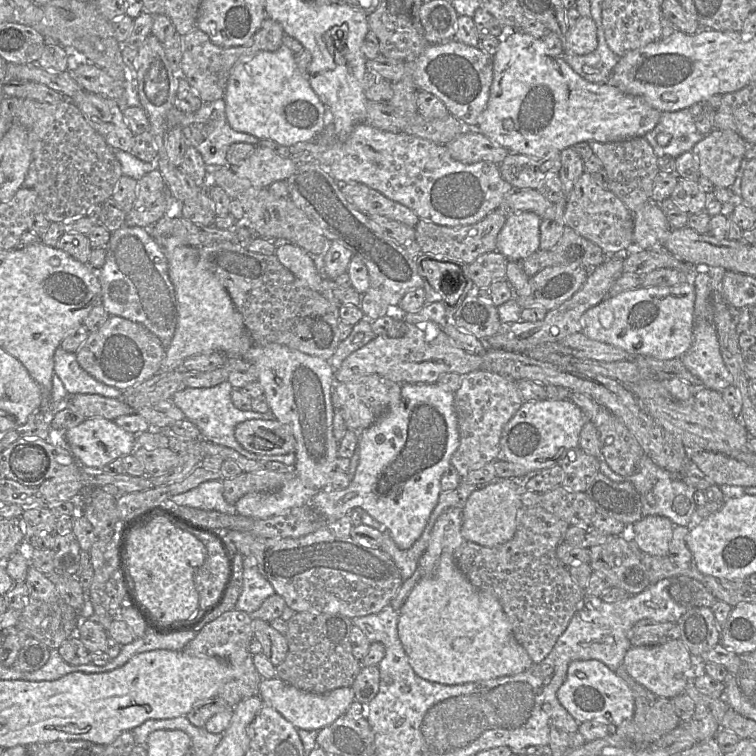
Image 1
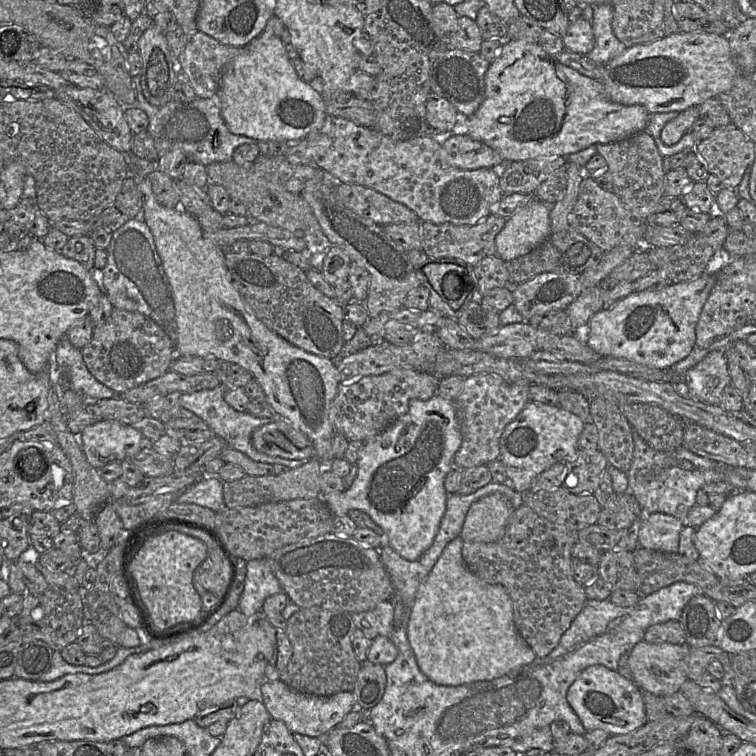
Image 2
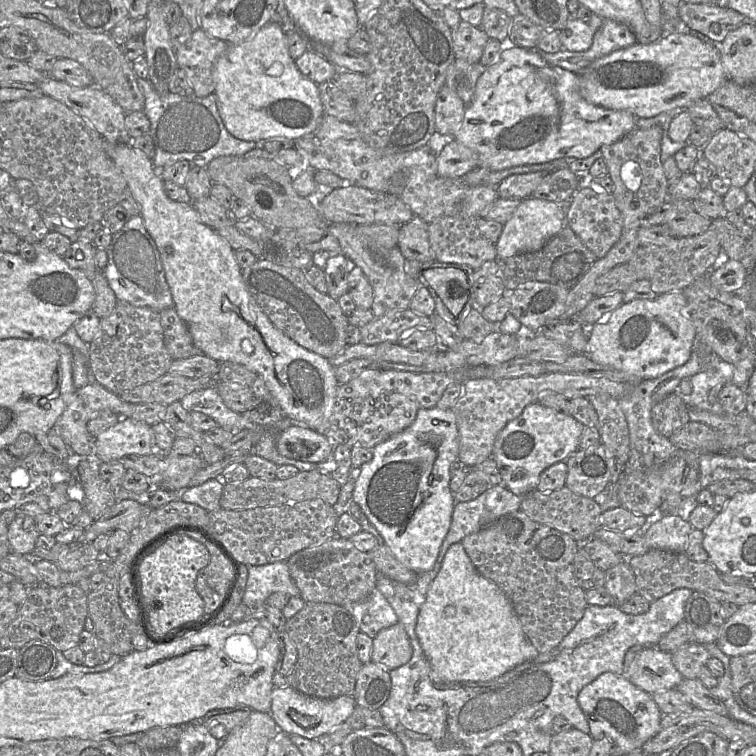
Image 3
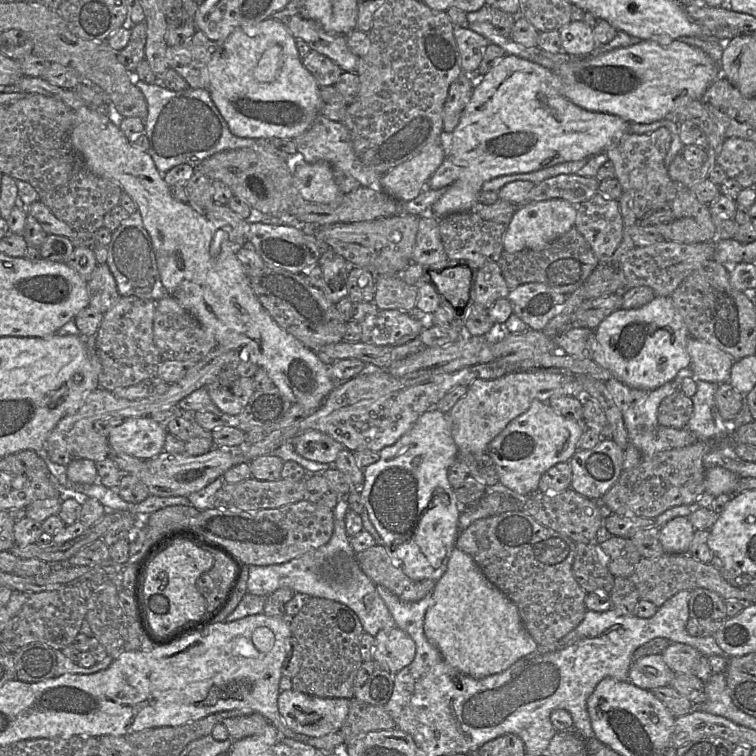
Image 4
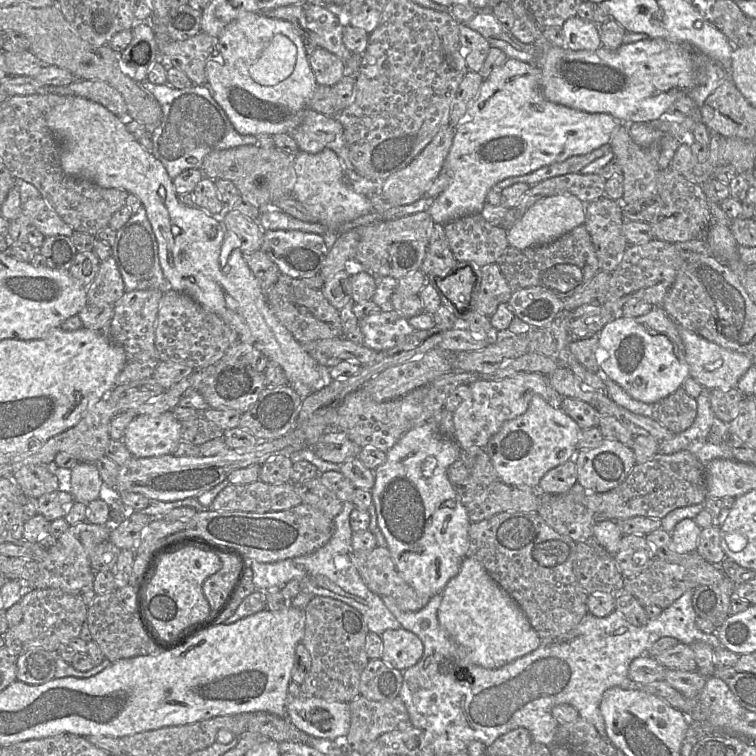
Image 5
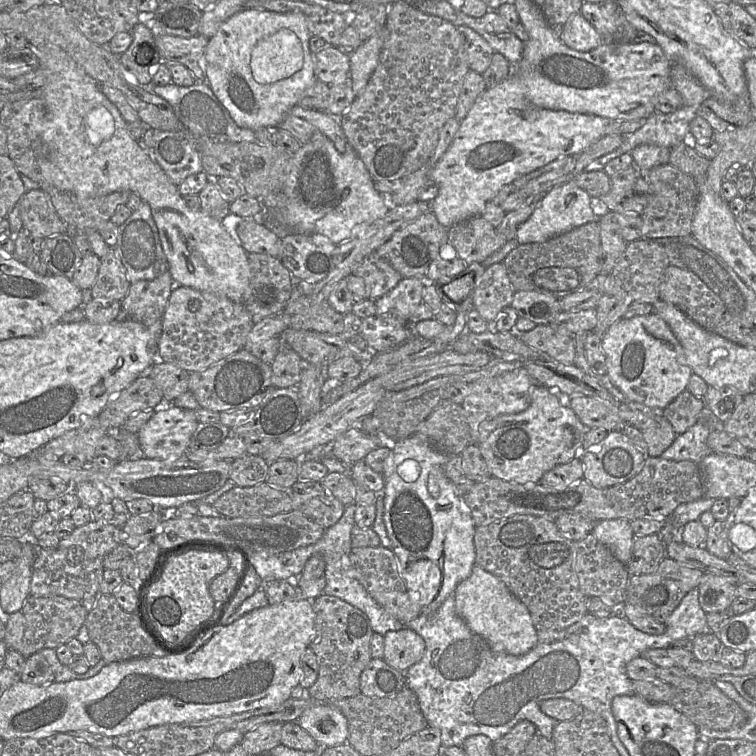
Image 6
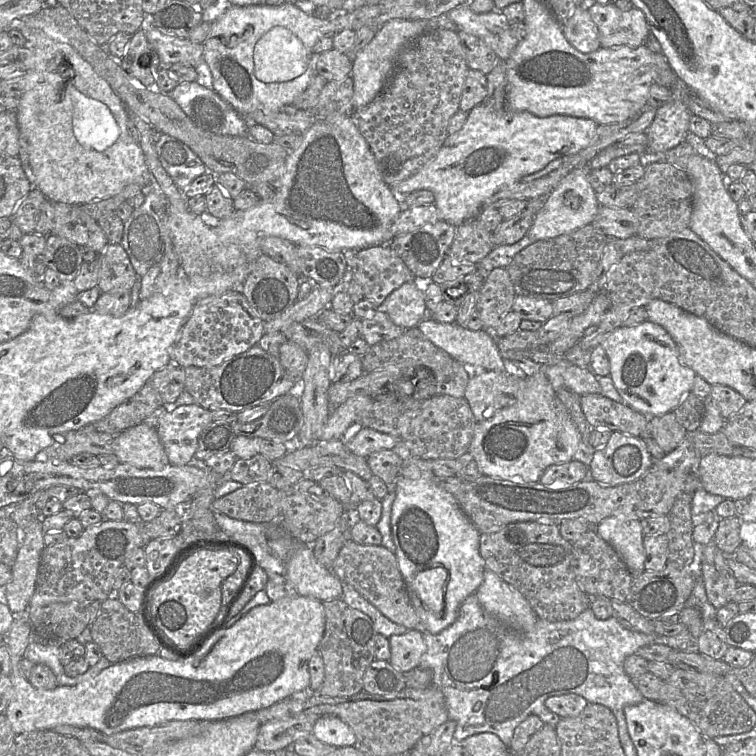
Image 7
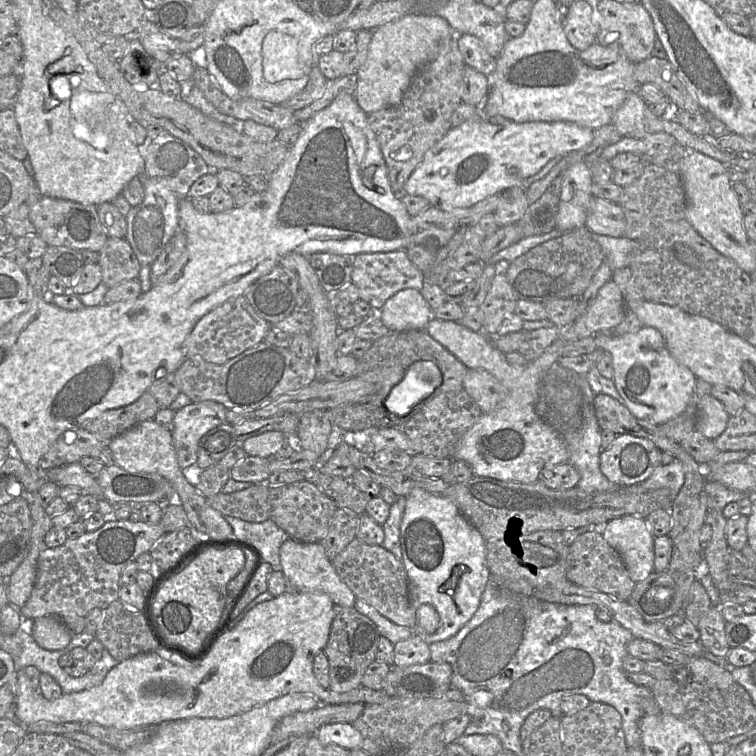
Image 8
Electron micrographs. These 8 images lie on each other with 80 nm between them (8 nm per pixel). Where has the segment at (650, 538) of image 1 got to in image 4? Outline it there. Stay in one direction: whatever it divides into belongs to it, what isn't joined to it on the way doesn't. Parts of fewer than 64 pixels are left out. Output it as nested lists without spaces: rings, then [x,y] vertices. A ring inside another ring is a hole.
[[[675,517],[668,521],[659,533],[659,540],[666,553],[688,553],[695,528],[688,517]]]

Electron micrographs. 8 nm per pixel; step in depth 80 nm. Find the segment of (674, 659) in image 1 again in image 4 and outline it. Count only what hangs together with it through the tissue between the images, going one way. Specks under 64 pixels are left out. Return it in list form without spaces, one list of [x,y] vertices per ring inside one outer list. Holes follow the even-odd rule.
[[[662,654],[643,656],[634,660],[628,672],[629,682],[647,690],[669,686],[674,676],[675,672],[664,662]]]

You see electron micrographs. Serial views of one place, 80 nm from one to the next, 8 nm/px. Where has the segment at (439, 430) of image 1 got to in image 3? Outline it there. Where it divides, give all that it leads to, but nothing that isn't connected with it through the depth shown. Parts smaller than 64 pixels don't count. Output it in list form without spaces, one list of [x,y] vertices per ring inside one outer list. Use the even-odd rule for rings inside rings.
[[[420,409],[409,427],[378,443],[371,461],[358,469],[352,501],[361,507],[395,558],[417,573],[434,567],[451,525],[456,500],[450,489],[450,469],[458,460],[459,446],[452,409]]]

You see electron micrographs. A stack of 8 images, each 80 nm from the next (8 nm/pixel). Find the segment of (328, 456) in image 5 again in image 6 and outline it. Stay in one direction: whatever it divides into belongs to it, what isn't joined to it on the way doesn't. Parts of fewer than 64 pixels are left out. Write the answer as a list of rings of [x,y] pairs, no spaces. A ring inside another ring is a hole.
[[[349,428],[333,441],[332,456],[346,465],[352,465],[364,460],[365,456],[374,449],[386,446],[393,448],[397,440],[391,439],[384,433],[376,436],[369,435],[355,428]]]

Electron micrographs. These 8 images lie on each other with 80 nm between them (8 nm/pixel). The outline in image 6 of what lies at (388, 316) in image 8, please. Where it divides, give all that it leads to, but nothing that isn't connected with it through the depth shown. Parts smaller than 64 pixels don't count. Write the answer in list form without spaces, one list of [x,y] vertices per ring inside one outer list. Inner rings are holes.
[[[402,278],[389,292],[394,303],[394,313],[404,319],[410,319],[418,305],[423,301],[423,278]]]

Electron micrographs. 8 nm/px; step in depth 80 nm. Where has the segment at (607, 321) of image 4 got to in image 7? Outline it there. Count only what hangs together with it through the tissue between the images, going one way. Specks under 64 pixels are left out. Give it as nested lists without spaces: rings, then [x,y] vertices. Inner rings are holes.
[[[646,320],[632,327],[620,326],[600,345],[608,355],[613,383],[625,404],[632,409],[649,417],[664,415],[672,412],[692,391],[696,372],[683,363],[677,344],[669,333],[658,324]]]

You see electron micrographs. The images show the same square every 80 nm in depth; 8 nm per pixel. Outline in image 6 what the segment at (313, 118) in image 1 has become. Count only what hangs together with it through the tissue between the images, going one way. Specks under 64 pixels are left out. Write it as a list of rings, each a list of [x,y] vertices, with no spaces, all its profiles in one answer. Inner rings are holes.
[[[244,8],[228,18],[209,39],[205,51],[205,79],[233,121],[242,128],[276,129],[304,92],[317,81],[313,53],[309,48],[312,33],[301,13],[277,13]]]

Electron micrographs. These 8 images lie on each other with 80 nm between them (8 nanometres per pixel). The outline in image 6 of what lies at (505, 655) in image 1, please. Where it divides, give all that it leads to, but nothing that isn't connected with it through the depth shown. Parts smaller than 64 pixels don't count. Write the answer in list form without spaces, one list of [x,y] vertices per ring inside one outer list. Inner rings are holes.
[[[474,565],[471,575],[457,585],[453,595],[456,613],[493,651],[523,655],[536,646],[538,633],[528,608],[503,581],[480,565]]]

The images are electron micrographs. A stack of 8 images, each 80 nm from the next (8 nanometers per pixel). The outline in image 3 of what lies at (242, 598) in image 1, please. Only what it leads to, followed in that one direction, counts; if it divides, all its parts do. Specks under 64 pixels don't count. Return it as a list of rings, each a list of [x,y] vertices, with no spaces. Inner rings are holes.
[[[287,562],[248,566],[248,579],[242,603],[254,611],[263,612],[267,597],[274,592],[283,592],[290,596],[299,595]]]

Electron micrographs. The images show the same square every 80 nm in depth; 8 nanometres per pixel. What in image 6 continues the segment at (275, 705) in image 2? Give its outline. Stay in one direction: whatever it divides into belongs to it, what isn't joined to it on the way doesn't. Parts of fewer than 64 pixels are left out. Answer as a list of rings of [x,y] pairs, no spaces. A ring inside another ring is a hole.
[[[319,704],[304,711],[296,721],[323,747],[347,742],[349,725],[344,714],[329,704]]]

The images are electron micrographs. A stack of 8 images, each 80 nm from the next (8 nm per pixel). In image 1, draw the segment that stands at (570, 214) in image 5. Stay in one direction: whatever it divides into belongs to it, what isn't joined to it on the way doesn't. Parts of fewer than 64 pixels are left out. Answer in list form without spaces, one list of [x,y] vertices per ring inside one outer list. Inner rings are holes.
[[[534,212],[507,217],[497,236],[497,249],[507,260],[522,261],[539,249],[542,219]]]

